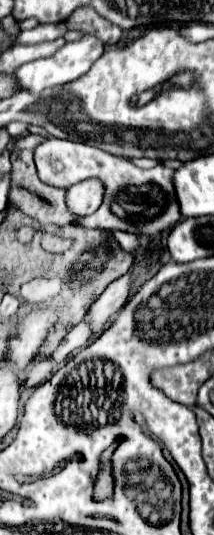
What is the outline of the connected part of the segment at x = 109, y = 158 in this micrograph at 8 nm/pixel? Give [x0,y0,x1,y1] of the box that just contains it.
[34,137,182,235]

